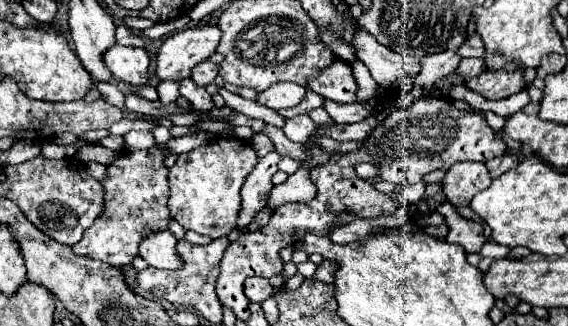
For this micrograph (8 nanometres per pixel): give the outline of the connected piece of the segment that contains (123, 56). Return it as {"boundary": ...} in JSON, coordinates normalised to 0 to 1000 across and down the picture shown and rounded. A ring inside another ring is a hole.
{"boundary":[[[202,135],[181,166],[181,190],[195,209],[195,227],[224,258],[245,264],[259,252],[259,209],[262,209],[262,166],[255,147],[241,141],[213,141]]]}

